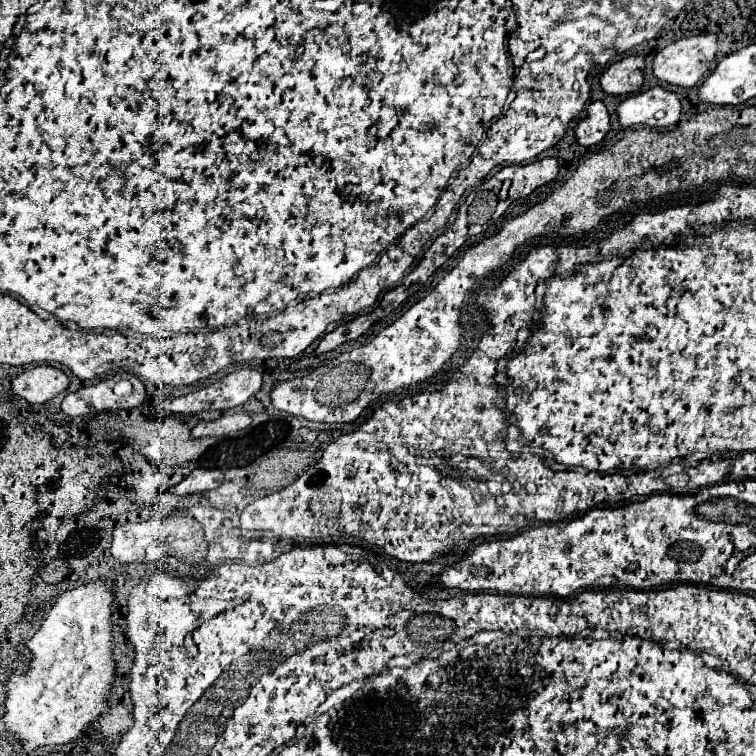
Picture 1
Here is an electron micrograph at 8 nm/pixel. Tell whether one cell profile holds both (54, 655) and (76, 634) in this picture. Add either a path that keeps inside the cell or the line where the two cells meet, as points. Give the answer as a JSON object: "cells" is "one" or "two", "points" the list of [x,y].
{"cells":"one","points":[[67,647]]}

